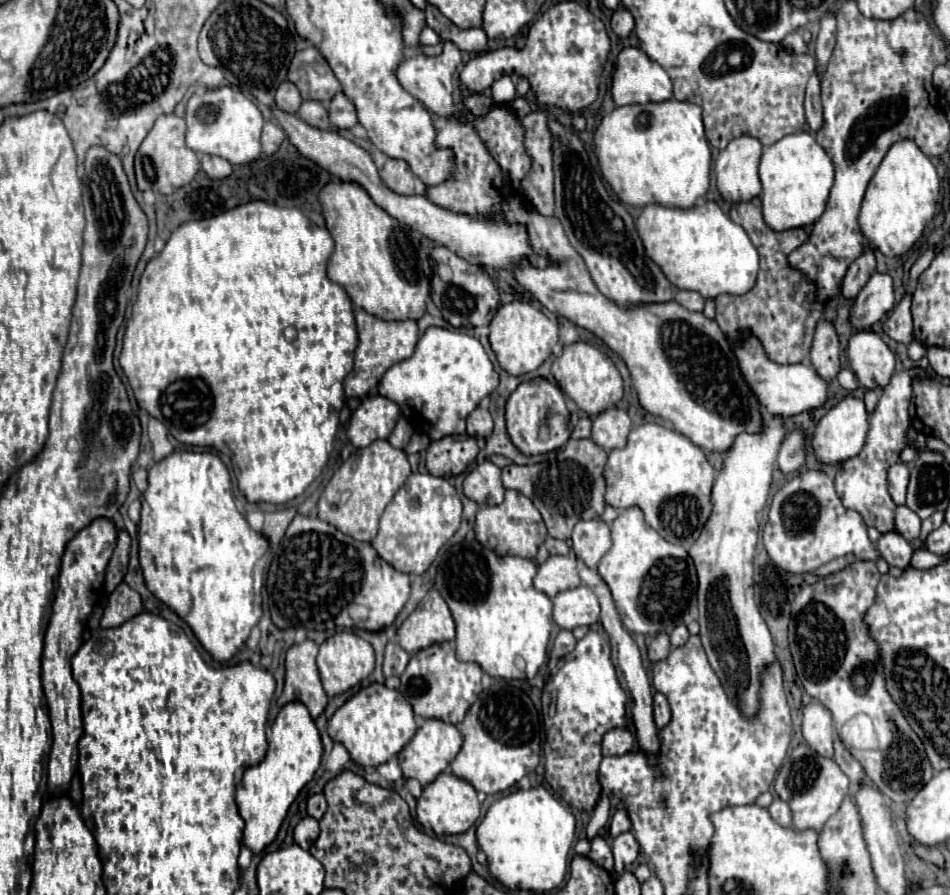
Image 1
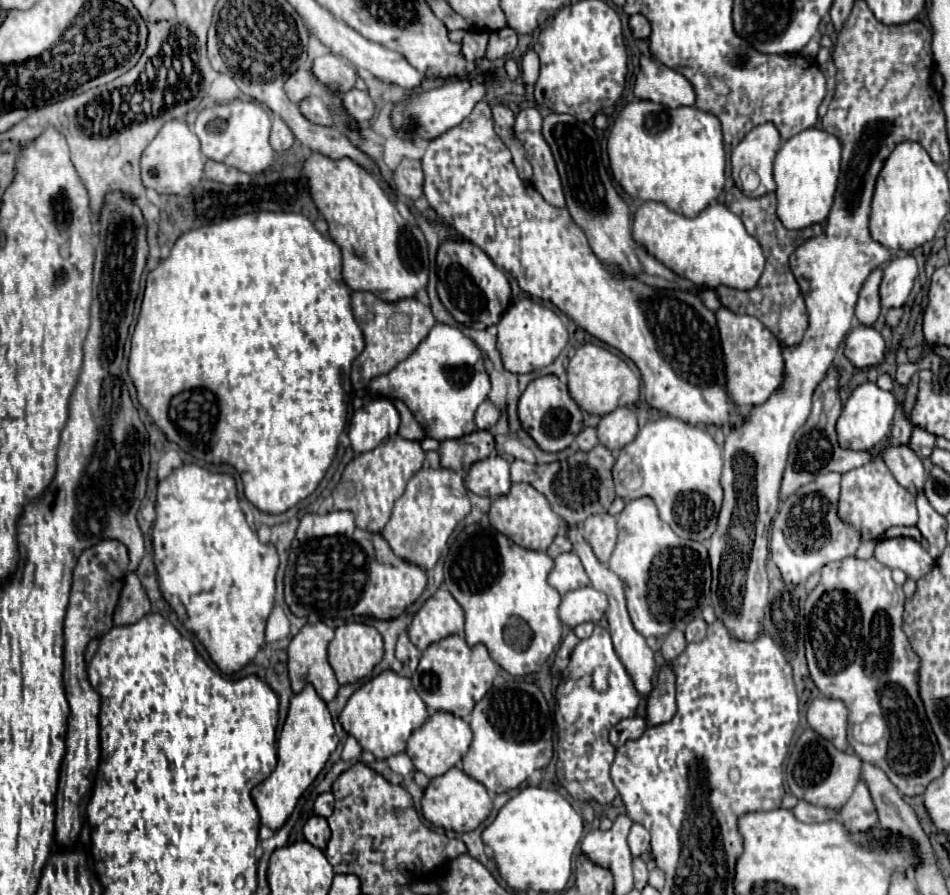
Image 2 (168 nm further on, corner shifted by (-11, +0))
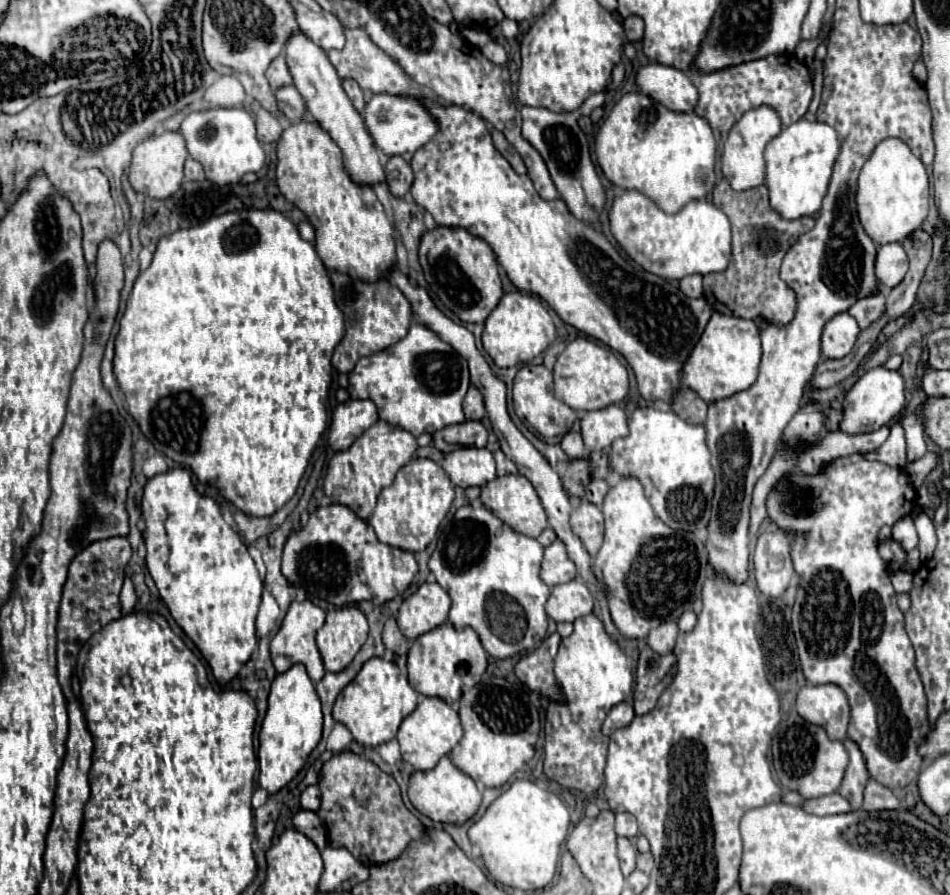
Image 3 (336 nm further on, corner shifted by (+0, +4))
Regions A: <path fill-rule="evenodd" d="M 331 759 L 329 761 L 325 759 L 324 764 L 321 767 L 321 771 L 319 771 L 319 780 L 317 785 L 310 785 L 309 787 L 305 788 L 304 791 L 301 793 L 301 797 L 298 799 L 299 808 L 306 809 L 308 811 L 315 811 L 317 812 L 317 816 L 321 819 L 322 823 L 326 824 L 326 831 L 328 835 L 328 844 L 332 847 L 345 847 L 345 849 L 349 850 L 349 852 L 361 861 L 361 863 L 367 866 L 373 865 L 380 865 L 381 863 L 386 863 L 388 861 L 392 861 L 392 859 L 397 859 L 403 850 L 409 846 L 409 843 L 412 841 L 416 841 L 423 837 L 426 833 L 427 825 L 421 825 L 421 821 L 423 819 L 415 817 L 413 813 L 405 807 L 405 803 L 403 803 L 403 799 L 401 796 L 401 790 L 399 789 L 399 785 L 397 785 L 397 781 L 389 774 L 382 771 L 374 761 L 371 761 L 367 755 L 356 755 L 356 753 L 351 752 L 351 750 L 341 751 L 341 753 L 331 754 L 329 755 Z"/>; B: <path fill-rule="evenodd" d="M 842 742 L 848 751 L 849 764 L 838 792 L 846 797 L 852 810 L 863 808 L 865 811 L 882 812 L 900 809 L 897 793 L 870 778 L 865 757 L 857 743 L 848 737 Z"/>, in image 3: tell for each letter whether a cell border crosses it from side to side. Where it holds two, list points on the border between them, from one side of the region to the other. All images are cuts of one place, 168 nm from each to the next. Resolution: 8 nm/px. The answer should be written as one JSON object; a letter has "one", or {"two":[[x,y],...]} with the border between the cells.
{"A":{"two":[[318,784],[320,804],[317,811]]},"B":{"two":[[869,777],[863,789],[862,807]]}}

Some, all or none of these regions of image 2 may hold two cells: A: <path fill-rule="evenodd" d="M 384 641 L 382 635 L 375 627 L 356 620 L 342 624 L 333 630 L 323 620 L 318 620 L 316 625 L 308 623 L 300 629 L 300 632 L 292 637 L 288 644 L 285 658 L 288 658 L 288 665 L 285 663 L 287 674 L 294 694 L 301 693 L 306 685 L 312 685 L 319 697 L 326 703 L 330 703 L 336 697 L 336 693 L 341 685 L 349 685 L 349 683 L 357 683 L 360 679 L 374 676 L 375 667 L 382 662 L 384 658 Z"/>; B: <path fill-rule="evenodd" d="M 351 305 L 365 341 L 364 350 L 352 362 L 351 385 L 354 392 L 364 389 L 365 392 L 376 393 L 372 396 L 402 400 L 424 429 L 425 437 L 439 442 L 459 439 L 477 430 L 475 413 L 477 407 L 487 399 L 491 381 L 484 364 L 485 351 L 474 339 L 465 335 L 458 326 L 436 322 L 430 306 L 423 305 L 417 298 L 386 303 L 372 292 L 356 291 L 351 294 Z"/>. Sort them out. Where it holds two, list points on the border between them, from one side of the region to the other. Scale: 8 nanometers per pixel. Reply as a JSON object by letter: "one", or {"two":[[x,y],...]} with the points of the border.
{"A":{"two":[[335,630],[327,645],[326,657],[335,679],[340,685]]},"B":{"two":[[436,322],[415,349],[390,370],[376,376],[368,384],[368,390]]}}

